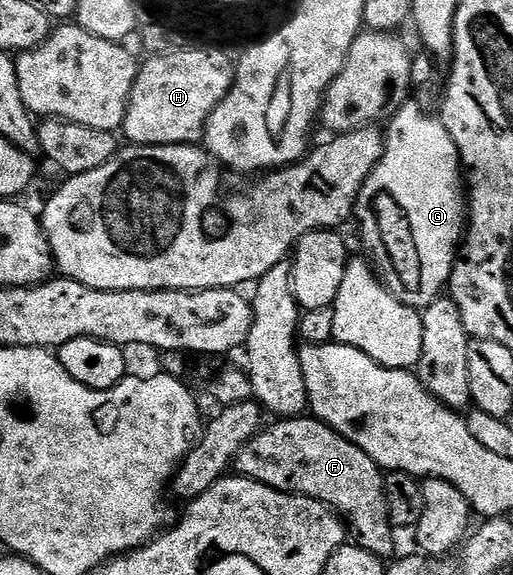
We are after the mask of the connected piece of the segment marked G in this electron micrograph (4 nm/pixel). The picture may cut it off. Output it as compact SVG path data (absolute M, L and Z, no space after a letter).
M414 101L392 112L389 131L384 132L385 151L357 195L355 223L361 226L368 258L380 282L398 304L424 309L442 298L453 265L459 258L463 232L467 226L467 191L463 186L463 164L455 141L436 114L428 115Z

